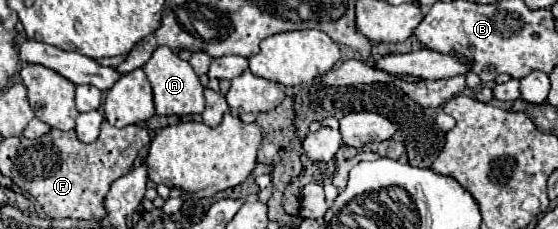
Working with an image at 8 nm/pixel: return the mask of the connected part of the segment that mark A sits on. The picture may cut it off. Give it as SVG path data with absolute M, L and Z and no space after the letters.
M159 47L151 59L143 65L143 71L153 87L155 97L155 111L157 115L193 115L205 111L205 97L203 97L203 85L199 83L199 77L191 69L191 65L183 59L179 59L177 53L173 53L169 47Z

